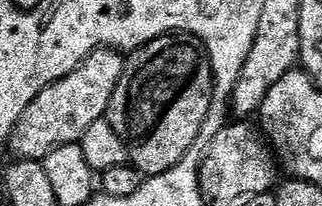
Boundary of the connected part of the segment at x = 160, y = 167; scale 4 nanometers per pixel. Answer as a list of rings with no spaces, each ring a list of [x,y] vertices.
[[[170,34],[128,53],[107,119],[123,138],[129,163],[148,178],[171,170],[189,153],[212,105],[213,71],[204,42],[198,36]]]

